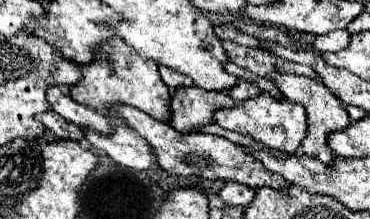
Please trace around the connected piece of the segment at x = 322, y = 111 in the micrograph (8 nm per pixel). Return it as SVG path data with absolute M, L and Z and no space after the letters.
M274 72L270 76L270 80L274 80L276 88L284 94L284 98L288 98L292 102L300 102L306 108L306 114L308 114L308 134L302 140L304 154L312 156L312 158L318 158L322 164L330 164L334 160L334 154L330 152L326 136L328 136L328 132L342 130L342 128L346 128L350 124L350 116L348 116L344 104L320 80L312 80L308 76L296 76L296 74L290 74L290 72Z

